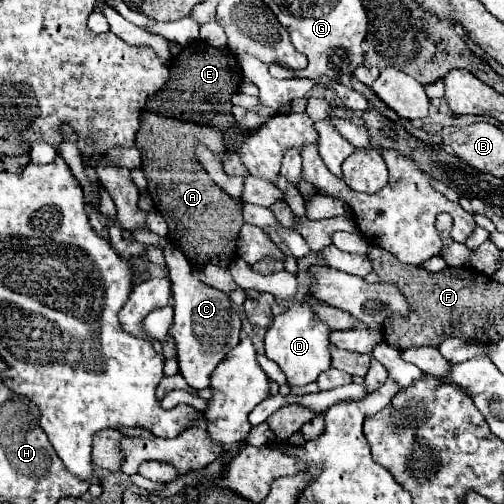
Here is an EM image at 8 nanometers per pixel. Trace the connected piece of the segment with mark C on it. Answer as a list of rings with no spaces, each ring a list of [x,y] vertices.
[[[169,243],[163,249],[163,256],[169,269],[169,279],[173,283],[175,323],[169,333],[177,343],[179,371],[191,387],[205,389],[211,383],[213,369],[239,343],[241,319],[231,309],[233,303],[231,303],[229,295],[203,283],[199,279],[199,273],[193,269],[193,265],[177,247]]]

